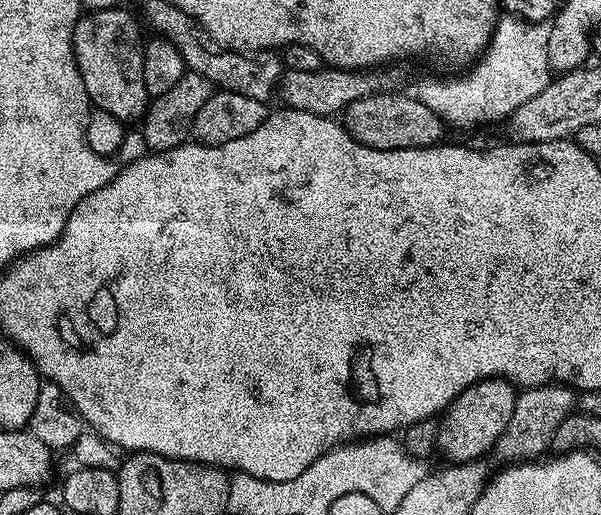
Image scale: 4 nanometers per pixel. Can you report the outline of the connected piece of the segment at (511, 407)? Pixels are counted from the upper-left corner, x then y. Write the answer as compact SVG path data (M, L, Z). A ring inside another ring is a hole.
M504 378L481 380L478 384L467 386L463 394L459 394L449 403L449 407L440 413L437 425L437 452L446 456L446 461L455 464L471 464L485 458L497 447L497 439L507 430L507 422L511 422L511 413L515 411L518 389Z

